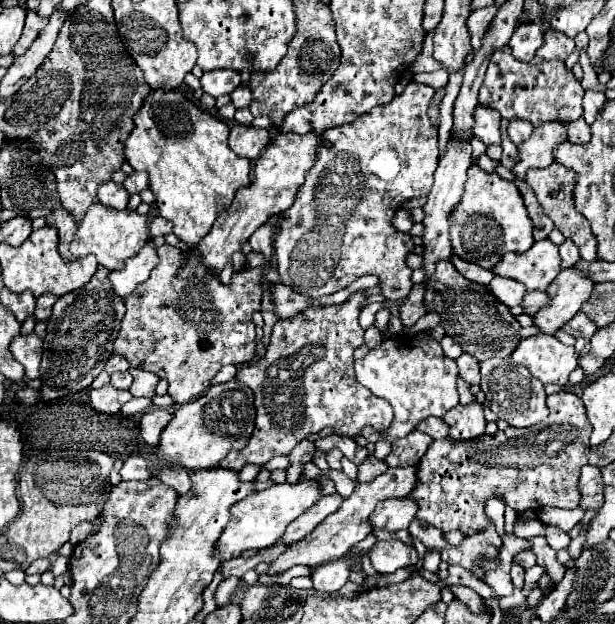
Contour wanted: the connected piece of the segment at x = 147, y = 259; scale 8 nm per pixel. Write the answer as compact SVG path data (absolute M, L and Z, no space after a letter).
M149 240L139 254L135 254L133 258L125 260L125 266L117 272L111 272L109 280L113 282L113 288L117 290L117 294L121 298L125 298L127 294L131 294L141 282L145 282L149 278L149 272L157 266L157 248L153 244L153 240Z

